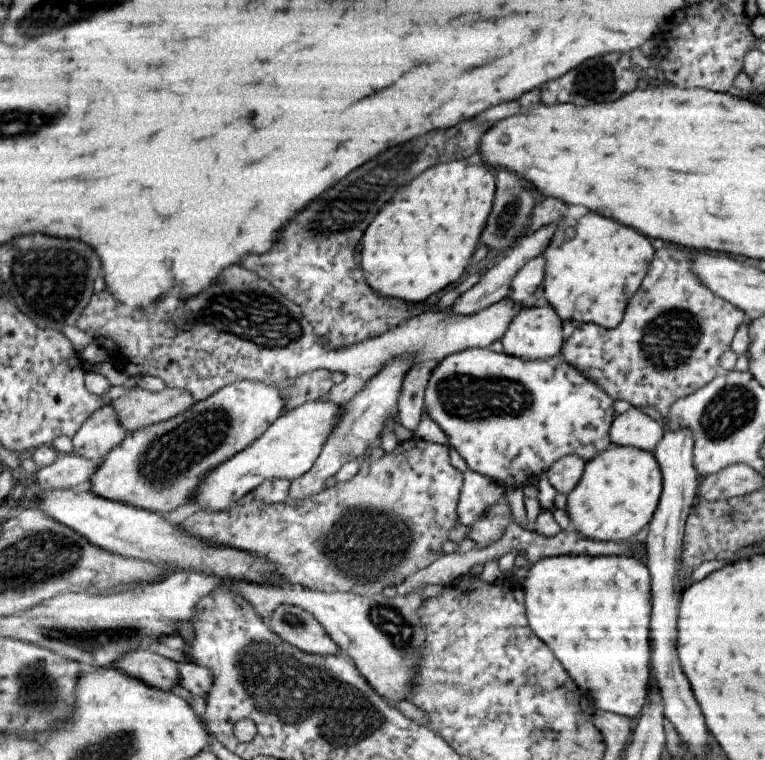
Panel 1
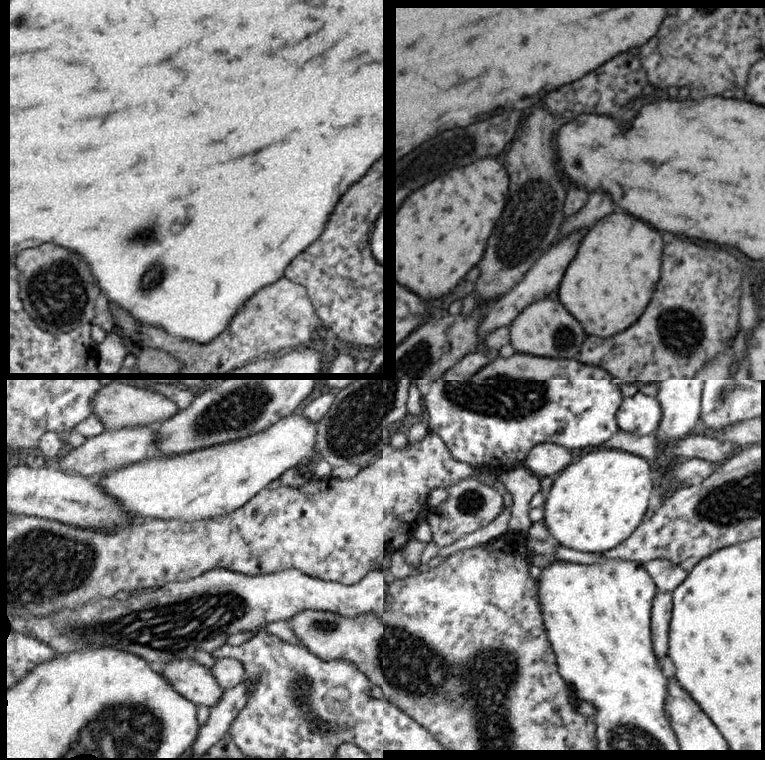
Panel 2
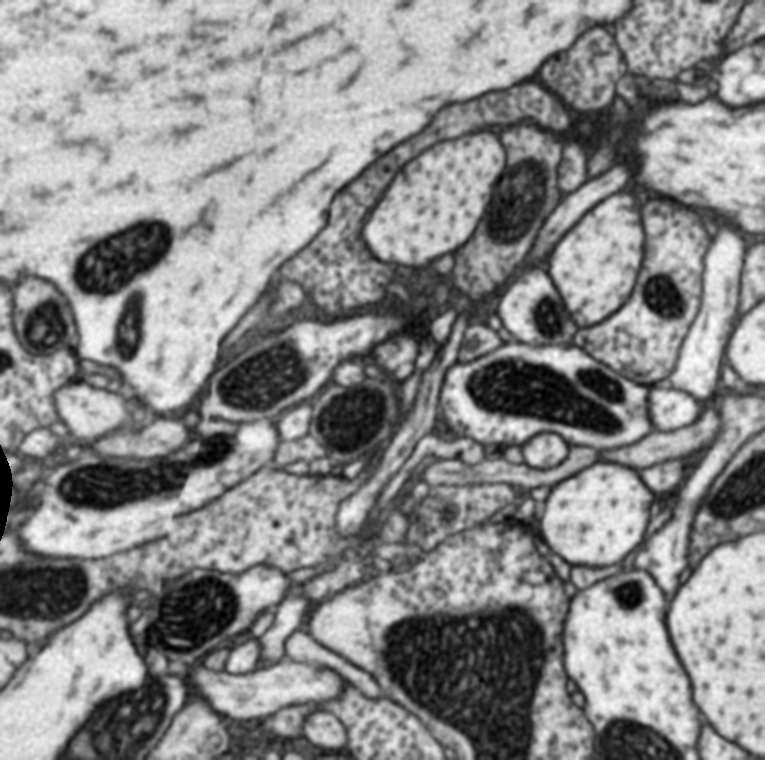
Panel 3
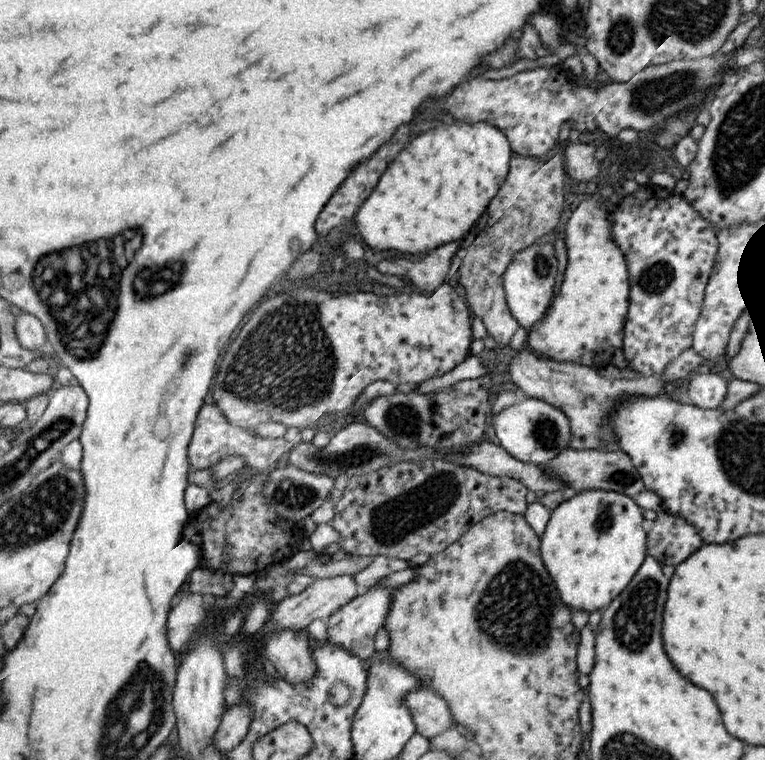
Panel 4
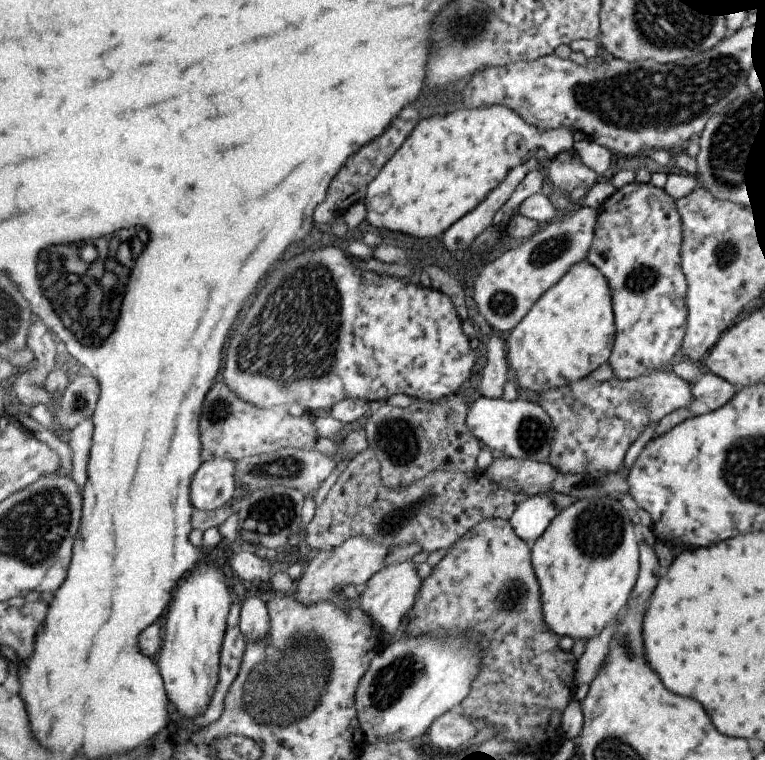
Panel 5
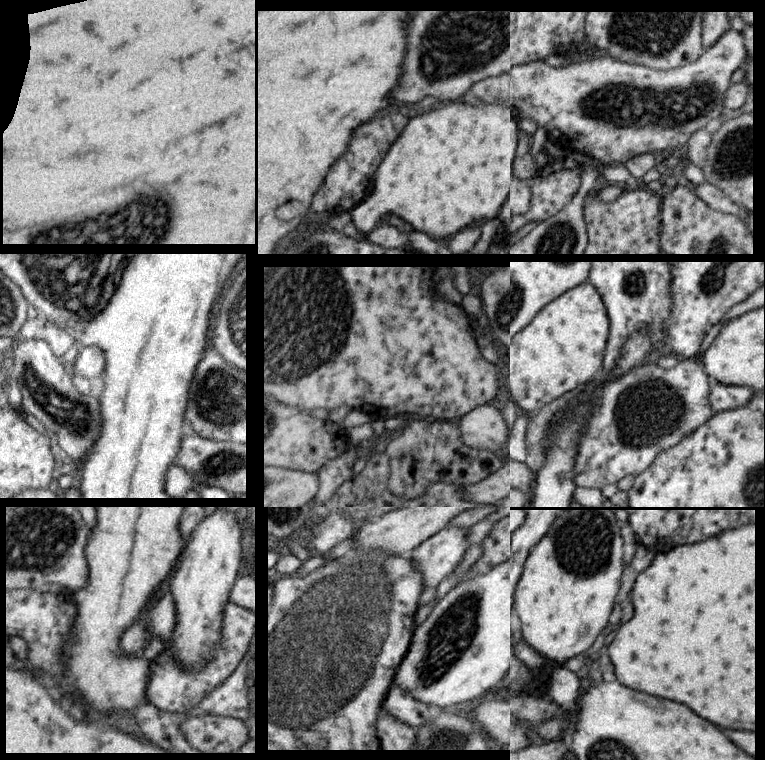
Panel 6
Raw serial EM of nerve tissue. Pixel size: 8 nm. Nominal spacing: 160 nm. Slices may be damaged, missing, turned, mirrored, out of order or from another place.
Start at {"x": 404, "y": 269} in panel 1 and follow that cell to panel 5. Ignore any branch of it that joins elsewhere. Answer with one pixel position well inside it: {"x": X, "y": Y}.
{"x": 452, "y": 163}

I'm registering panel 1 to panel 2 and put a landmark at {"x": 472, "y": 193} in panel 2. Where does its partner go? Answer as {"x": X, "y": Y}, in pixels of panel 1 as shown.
{"x": 459, "y": 186}

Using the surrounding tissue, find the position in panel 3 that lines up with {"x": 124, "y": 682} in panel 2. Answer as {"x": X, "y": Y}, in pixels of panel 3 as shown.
{"x": 115, "y": 694}

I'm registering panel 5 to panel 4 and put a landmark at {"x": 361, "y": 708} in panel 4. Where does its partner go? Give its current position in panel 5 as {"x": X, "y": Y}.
{"x": 354, "y": 715}

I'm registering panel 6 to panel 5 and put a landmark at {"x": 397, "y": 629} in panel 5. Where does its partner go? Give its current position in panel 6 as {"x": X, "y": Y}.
{"x": 410, "y": 618}

